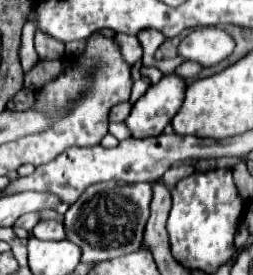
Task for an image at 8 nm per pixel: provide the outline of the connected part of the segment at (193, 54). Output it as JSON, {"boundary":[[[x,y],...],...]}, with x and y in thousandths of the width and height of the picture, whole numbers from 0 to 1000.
{"boundary":[[[794,98],[755,113],[715,156],[708,156],[708,207],[731,222],[771,222],[802,244],[858,236],[889,207],[913,200],[929,171],[929,149],[913,127],[897,127],[866,98]]]}

